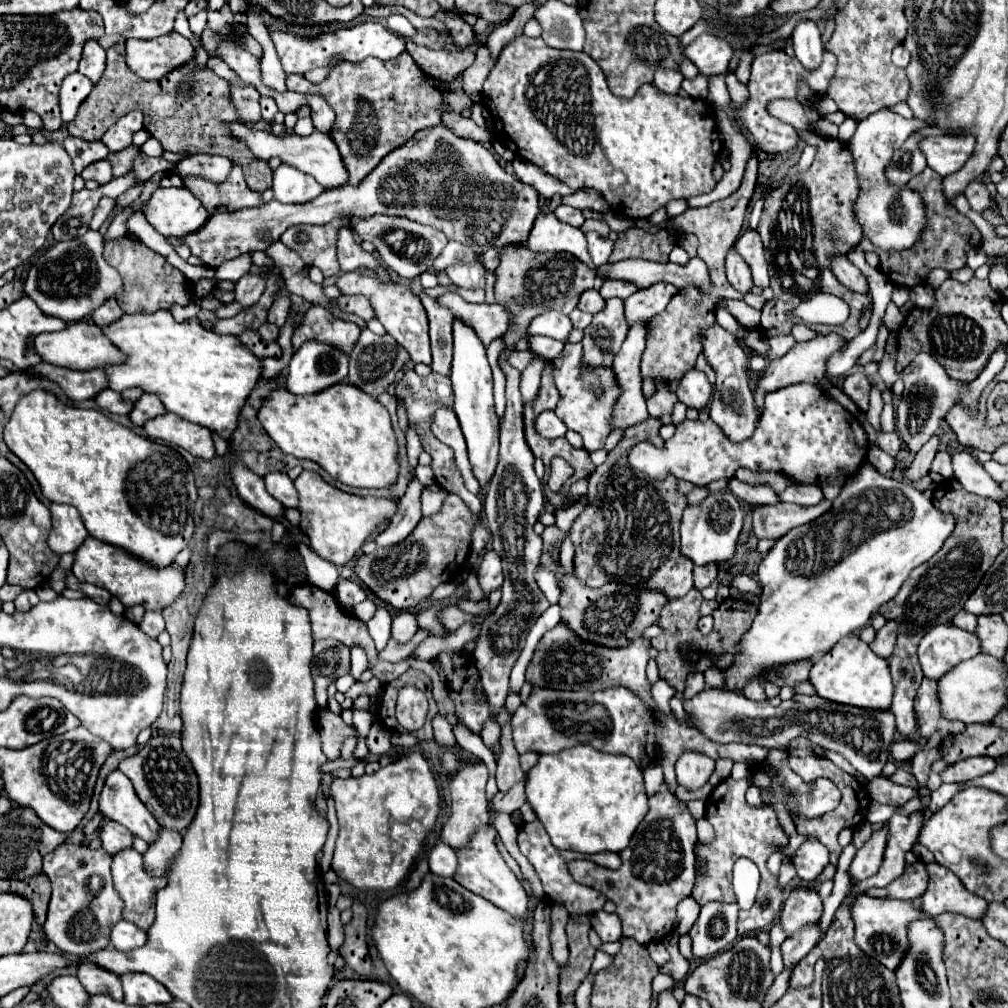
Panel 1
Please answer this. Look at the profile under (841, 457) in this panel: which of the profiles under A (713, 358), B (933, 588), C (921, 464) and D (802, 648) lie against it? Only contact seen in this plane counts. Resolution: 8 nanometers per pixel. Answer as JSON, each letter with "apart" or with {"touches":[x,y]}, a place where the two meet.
{"A":{"touches":[728,437]},"B":"apart","C":"apart","D":{"touches":[856,469]}}

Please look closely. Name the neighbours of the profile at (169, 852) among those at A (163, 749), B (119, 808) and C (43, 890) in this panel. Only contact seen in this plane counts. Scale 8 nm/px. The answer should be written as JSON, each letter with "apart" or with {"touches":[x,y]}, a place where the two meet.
{"A":{"touches":[172,830]},"B":{"touches":[157,837]},"C":"apart"}

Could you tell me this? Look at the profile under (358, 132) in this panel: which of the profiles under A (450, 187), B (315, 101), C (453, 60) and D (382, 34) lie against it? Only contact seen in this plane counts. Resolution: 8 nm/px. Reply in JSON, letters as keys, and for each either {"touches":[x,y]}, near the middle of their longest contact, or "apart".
{"A":{"touches":[391,152]},"B":{"touches":[329,107]},"C":{"touches":[426,73]},"D":{"touches":[373,57]}}

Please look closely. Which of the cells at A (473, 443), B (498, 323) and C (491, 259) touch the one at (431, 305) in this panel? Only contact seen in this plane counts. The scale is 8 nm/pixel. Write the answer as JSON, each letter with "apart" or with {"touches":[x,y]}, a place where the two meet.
{"A":{"touches":[452,346]},"B":{"touches":[446,306]},"C":"apart"}

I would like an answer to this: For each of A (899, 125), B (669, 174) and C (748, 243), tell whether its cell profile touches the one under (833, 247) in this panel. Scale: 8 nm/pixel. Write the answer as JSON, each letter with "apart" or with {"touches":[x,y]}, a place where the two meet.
{"A":{"touches":[857,190]},"B":"apart","C":{"touches":[764,256]}}

